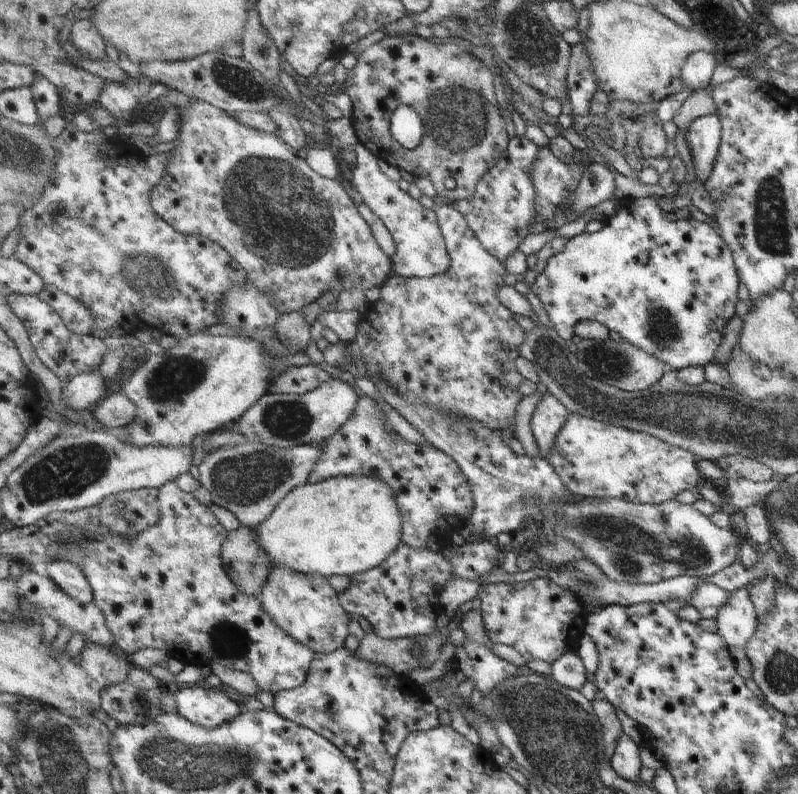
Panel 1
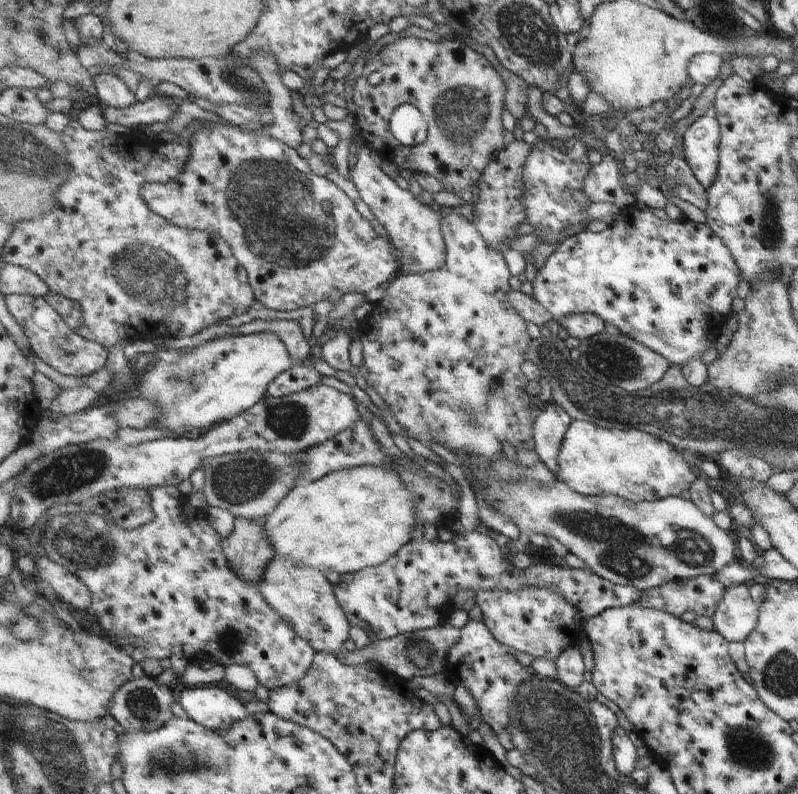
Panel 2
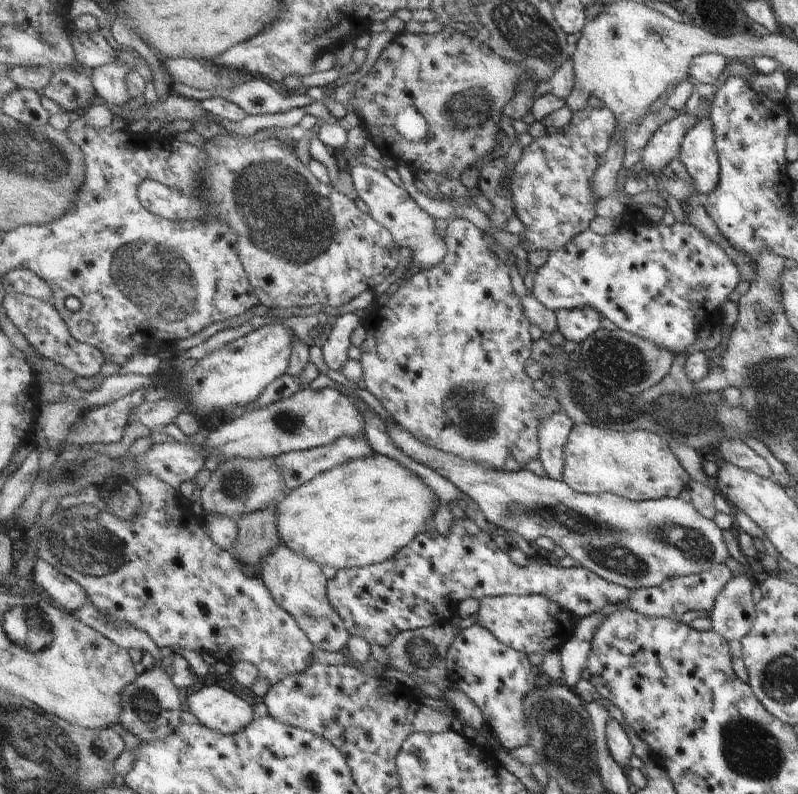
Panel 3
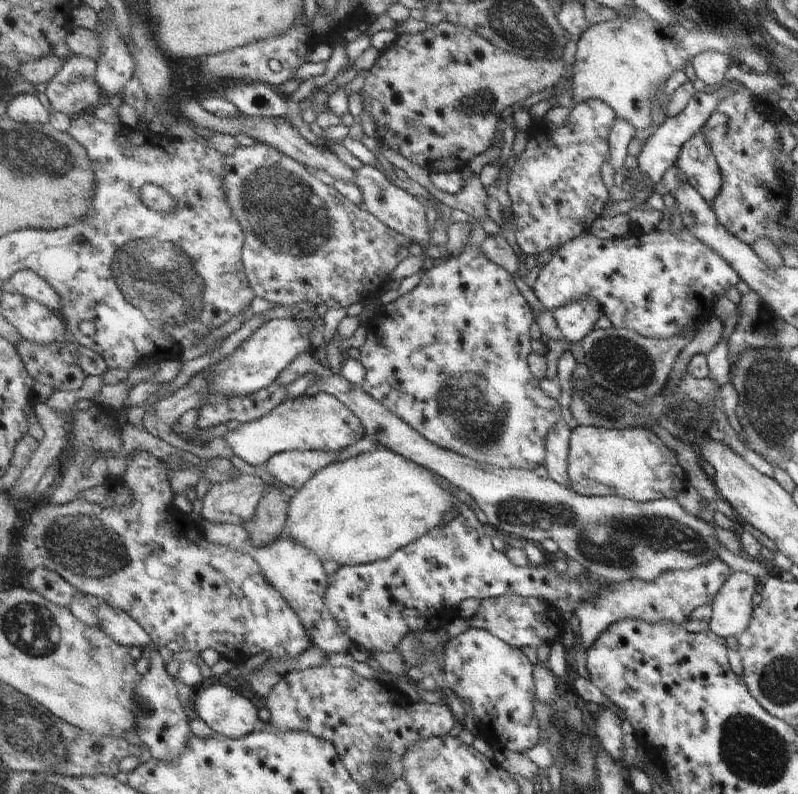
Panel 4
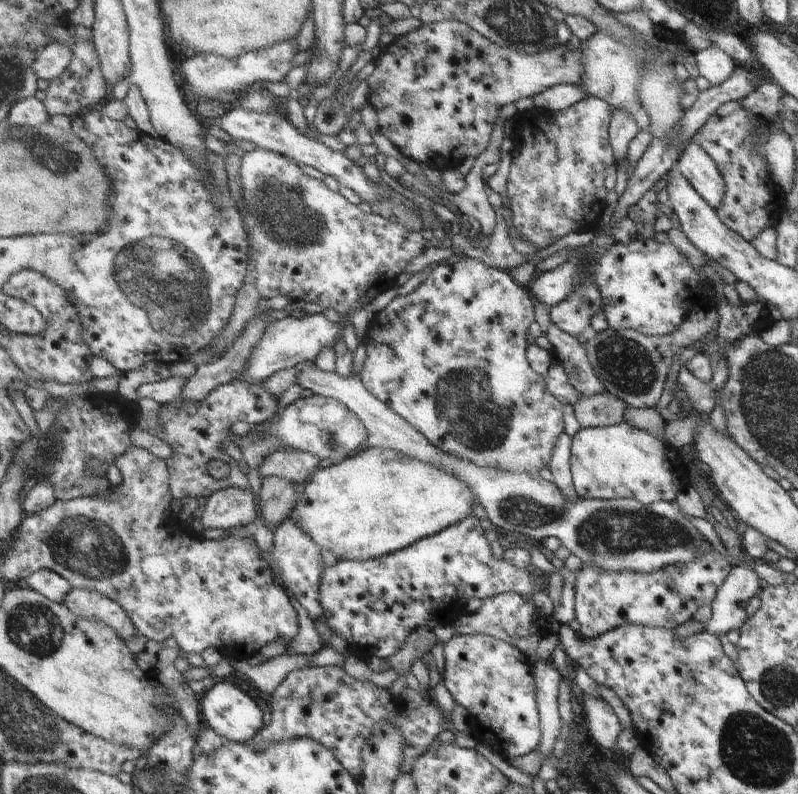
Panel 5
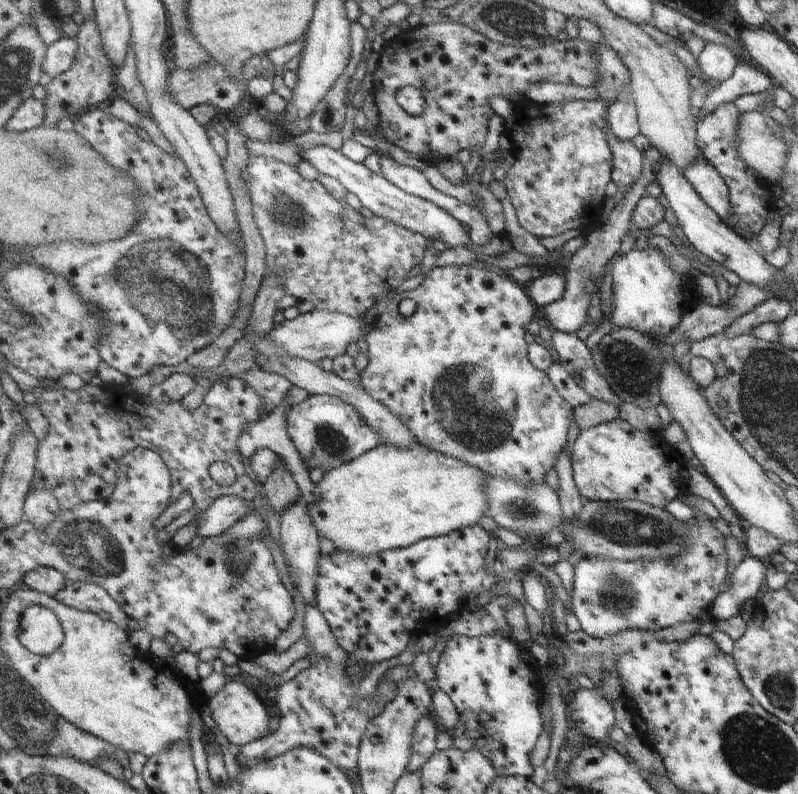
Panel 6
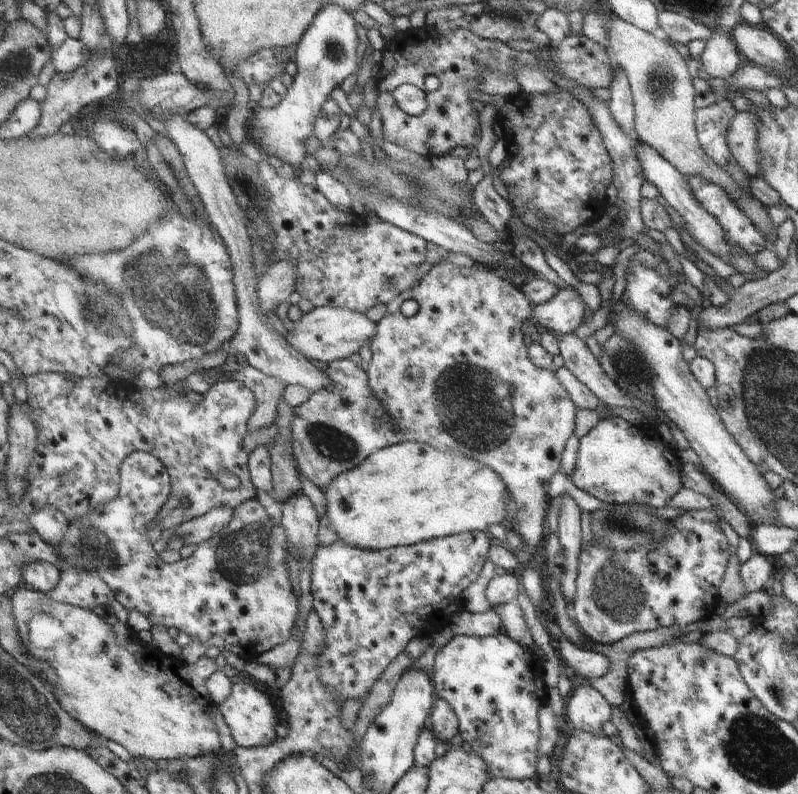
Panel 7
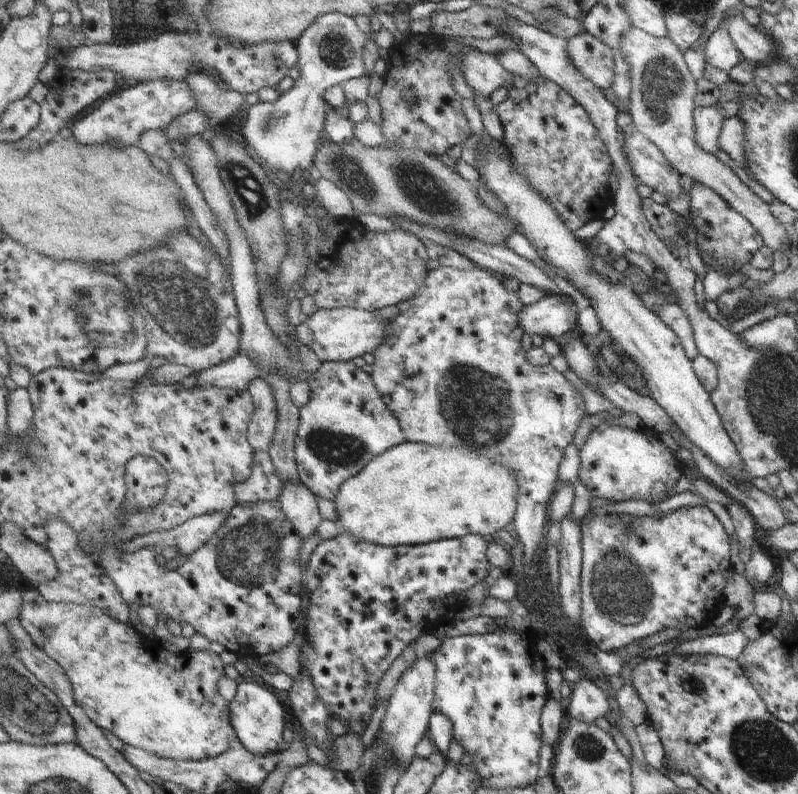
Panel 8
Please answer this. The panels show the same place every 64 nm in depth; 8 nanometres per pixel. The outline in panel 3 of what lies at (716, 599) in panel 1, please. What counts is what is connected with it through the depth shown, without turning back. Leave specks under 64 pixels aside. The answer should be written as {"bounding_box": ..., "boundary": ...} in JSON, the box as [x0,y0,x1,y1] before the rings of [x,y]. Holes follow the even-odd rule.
{"bounding_box":[560,562,732,688],"boundary":[[[723,562],[711,566],[709,570],[705,572],[699,572],[699,574],[691,574],[691,576],[673,576],[673,578],[667,578],[663,580],[659,586],[631,589],[631,596],[627,602],[621,602],[621,604],[613,604],[605,610],[599,610],[595,614],[589,614],[589,616],[583,616],[575,625],[574,636],[567,641],[560,649],[561,662],[563,664],[563,678],[565,682],[571,688],[579,684],[579,680],[583,678],[583,670],[587,668],[587,658],[592,649],[592,642],[597,632],[597,628],[605,622],[607,616],[615,614],[615,612],[621,612],[621,610],[635,610],[639,614],[645,616],[651,616],[651,618],[669,618],[669,620],[675,620],[675,622],[682,622],[683,614],[687,614],[689,611],[703,612],[708,616],[710,610],[715,602],[715,598],[719,596],[724,585],[731,579],[732,573],[730,569]]]}

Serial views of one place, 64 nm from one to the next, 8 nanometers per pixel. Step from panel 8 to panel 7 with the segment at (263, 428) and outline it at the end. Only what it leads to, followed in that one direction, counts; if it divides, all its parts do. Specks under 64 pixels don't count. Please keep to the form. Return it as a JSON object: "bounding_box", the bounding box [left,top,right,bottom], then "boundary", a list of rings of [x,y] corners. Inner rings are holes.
{"bounding_box":[229,364,287,432],"boundary":[[[242,364],[241,370],[229,374],[233,381],[242,382],[257,397],[257,410],[251,421],[246,424],[248,432],[255,432],[261,428],[271,426],[278,419],[279,402],[283,400],[283,390],[287,382],[253,368],[249,364]]]}

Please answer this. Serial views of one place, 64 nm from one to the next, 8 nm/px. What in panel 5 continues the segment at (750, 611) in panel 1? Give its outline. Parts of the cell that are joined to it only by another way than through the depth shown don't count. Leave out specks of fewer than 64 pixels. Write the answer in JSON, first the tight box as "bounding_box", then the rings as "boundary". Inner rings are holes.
{"bounding_box":[705,557,759,636],"boundary":[[[748,557],[741,564],[731,566],[732,570],[724,584],[717,589],[716,597],[710,602],[711,618],[705,625],[705,632],[719,636],[739,628],[747,620],[745,604],[759,592],[757,575]]]}

